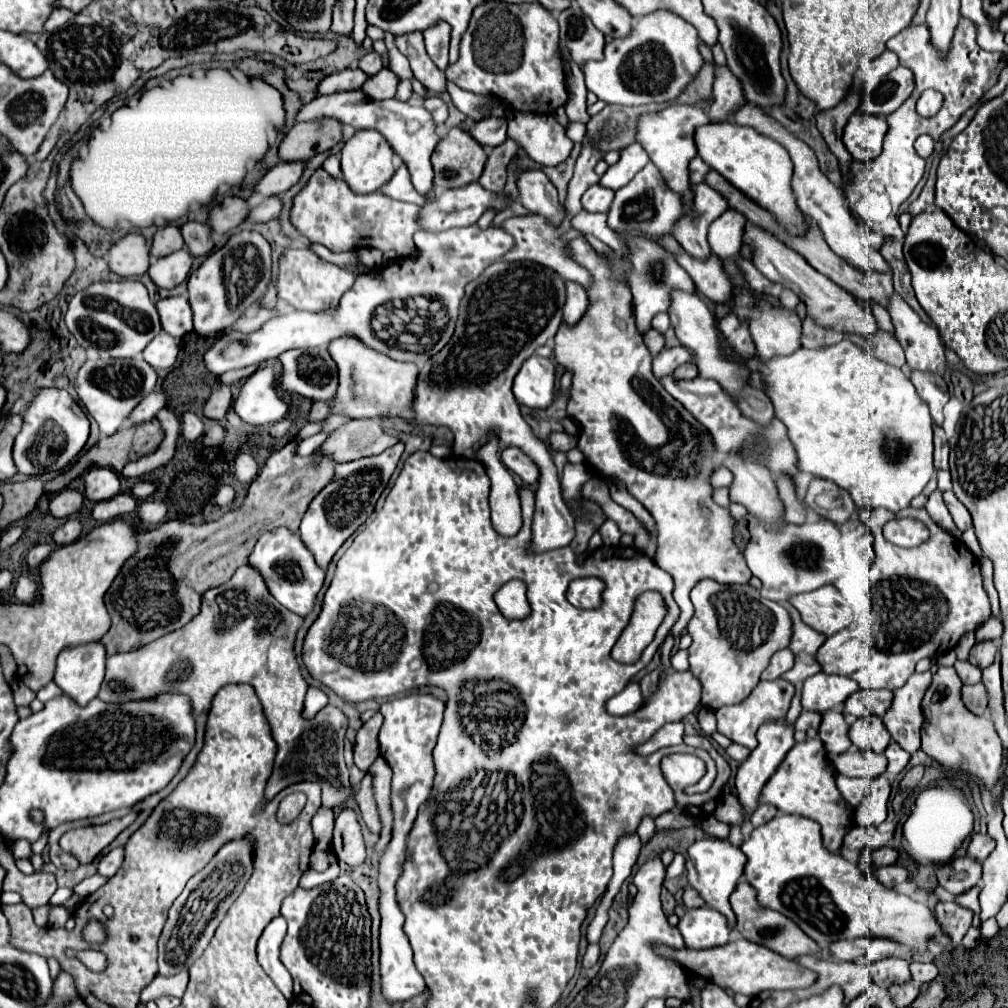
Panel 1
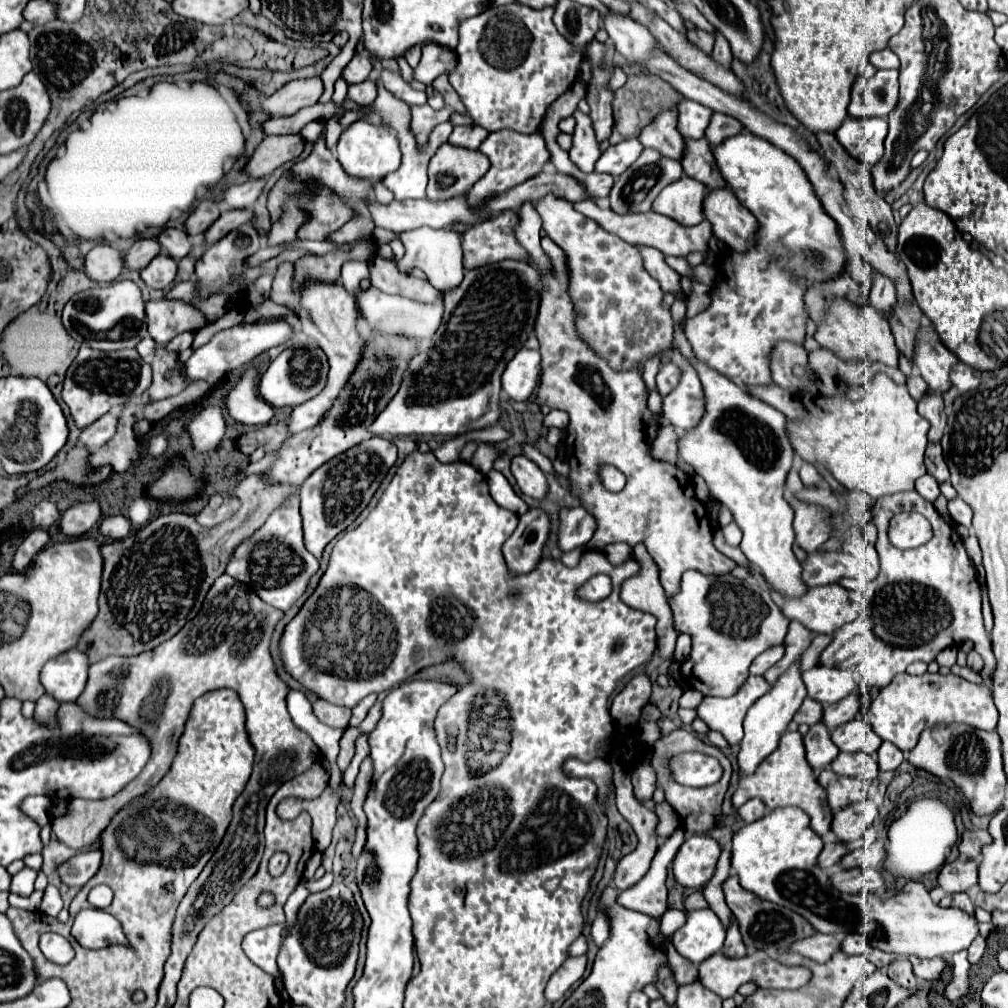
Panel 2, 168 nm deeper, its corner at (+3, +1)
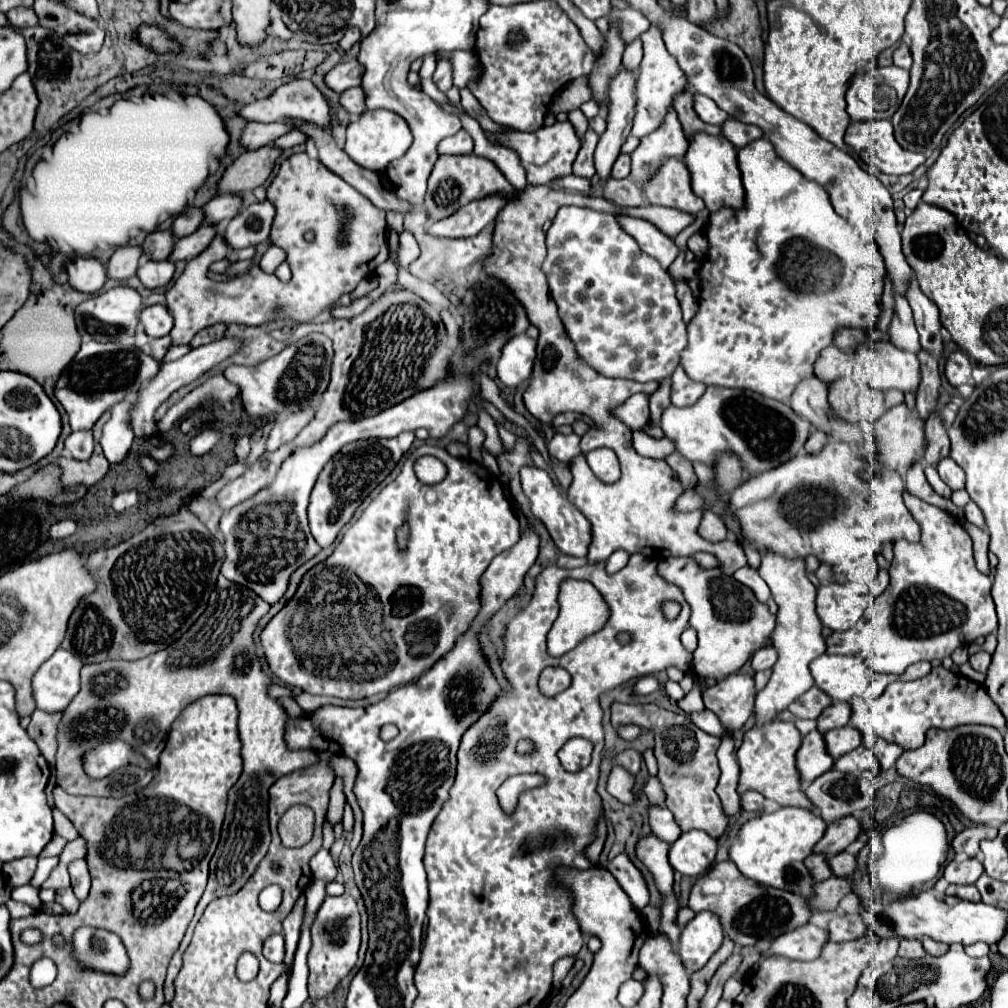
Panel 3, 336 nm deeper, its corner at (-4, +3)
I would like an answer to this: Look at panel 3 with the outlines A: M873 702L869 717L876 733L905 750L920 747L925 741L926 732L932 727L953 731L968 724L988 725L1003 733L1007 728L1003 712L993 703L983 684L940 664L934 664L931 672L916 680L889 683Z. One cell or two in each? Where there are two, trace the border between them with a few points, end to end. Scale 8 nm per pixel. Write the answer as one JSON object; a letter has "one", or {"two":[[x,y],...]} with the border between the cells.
{"A":"one"}

